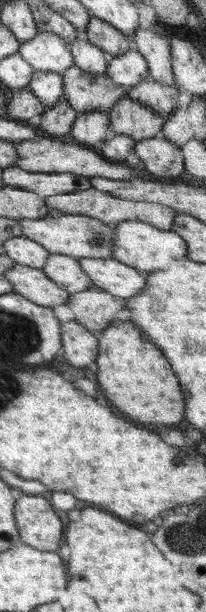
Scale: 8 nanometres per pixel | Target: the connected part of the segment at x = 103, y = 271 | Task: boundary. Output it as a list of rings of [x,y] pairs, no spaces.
[[[112,257],[100,260],[89,258],[76,258],[76,260],[92,281],[93,286],[103,289],[123,301],[136,296],[145,285],[144,273],[114,260]]]

